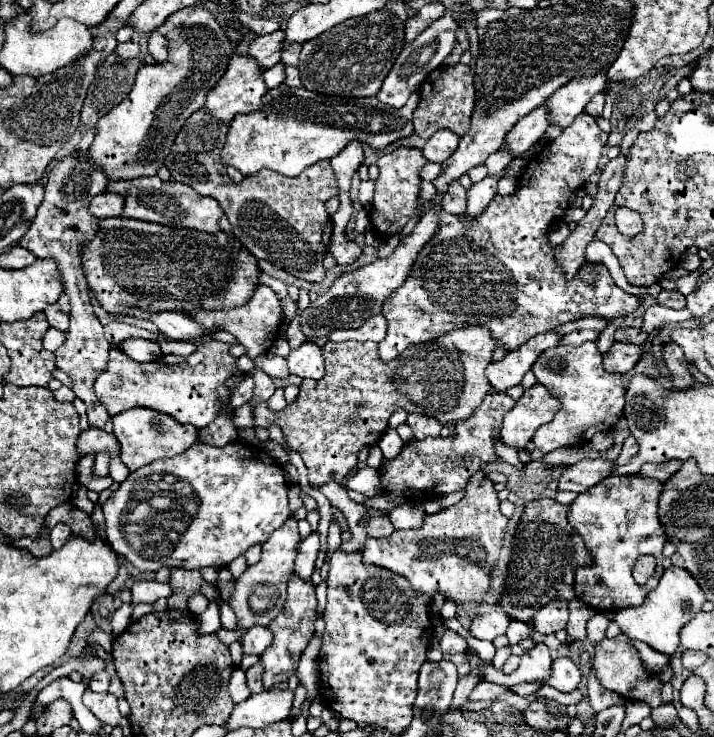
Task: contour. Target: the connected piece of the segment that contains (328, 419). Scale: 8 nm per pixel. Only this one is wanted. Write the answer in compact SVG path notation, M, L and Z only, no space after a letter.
M463 326L447 332L437 340L409 346L405 352L399 354L399 358L391 362L383 362L379 358L375 342L327 342L321 350L325 358L325 376L319 382L303 380L301 392L293 404L289 404L281 412L273 412L267 402L253 406L255 428L269 428L271 424L281 428L285 444L303 458L309 470L311 486L321 486L325 482L343 482L345 476L355 468L359 450L363 446L379 442L395 410L403 408L407 412L423 412L447 424L471 416L475 408L483 402L483 396L491 390L485 368L491 364L495 340L485 326Z

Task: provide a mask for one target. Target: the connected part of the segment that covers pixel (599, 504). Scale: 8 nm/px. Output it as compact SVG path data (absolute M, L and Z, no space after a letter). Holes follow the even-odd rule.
M641 474L631 476L609 476L591 490L585 490L569 508L569 524L583 536L585 546L593 558L593 564L579 566L575 572L577 598L597 612L615 612L625 606L637 606L651 592L663 574L661 548L667 542L665 530L659 522L657 504L663 484L655 478L643 478ZM651 554L657 560L655 574L645 586L635 584L631 570L639 556Z

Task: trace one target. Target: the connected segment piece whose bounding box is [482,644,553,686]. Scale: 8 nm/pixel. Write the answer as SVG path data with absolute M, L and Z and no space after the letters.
M535 644L531 650L525 650L517 672L506 675L491 664L484 667L482 674L488 682L512 686L519 683L545 684L551 676L551 656L545 644Z

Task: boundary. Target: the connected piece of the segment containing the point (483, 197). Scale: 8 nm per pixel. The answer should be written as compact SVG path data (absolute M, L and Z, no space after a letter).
M501 170L497 176L487 176L485 180L473 184L467 190L467 216L469 218L477 218L487 204L493 200L495 192L497 192L497 182L505 176L505 170Z

